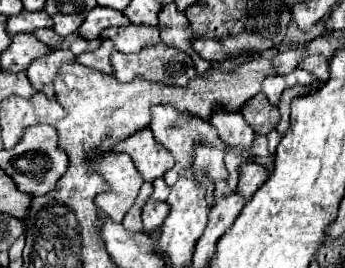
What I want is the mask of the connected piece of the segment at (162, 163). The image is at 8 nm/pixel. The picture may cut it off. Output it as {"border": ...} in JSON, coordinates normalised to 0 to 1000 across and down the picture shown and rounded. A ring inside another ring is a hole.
{"border":[[[400,481],[388,504],[330,549],[330,571],[371,571],[417,675],[446,675],[504,616],[504,593],[481,556],[441,511],[435,481]]]}

